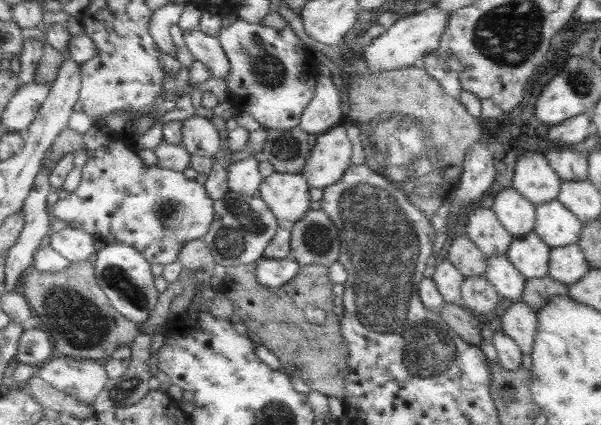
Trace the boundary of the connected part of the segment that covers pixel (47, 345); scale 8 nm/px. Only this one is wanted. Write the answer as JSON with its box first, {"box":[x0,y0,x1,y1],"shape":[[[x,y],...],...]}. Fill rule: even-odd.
{"box":[16,325,53,367],"shape":[[[39,325],[26,329],[21,337],[16,360],[22,364],[38,367],[53,358],[53,346],[53,340],[46,328]]]}

